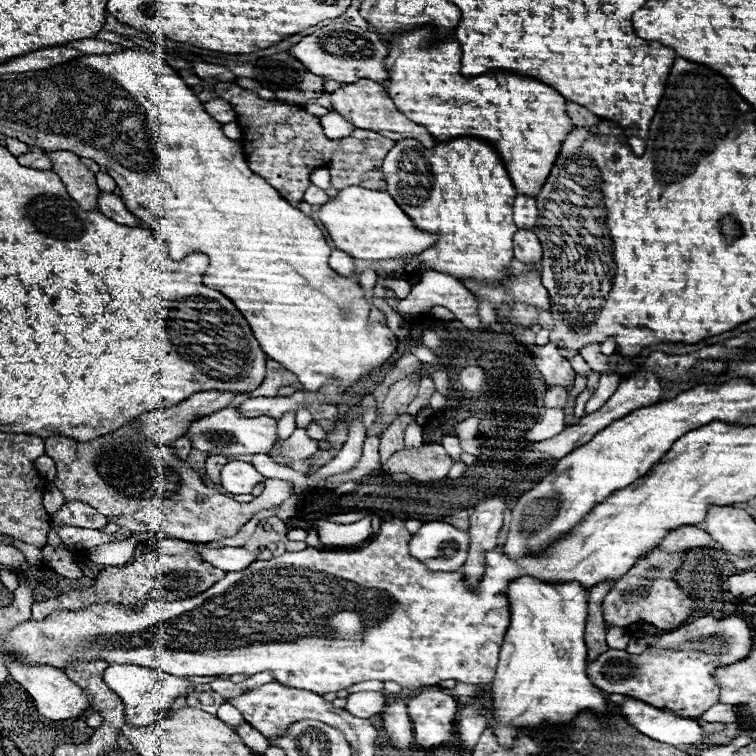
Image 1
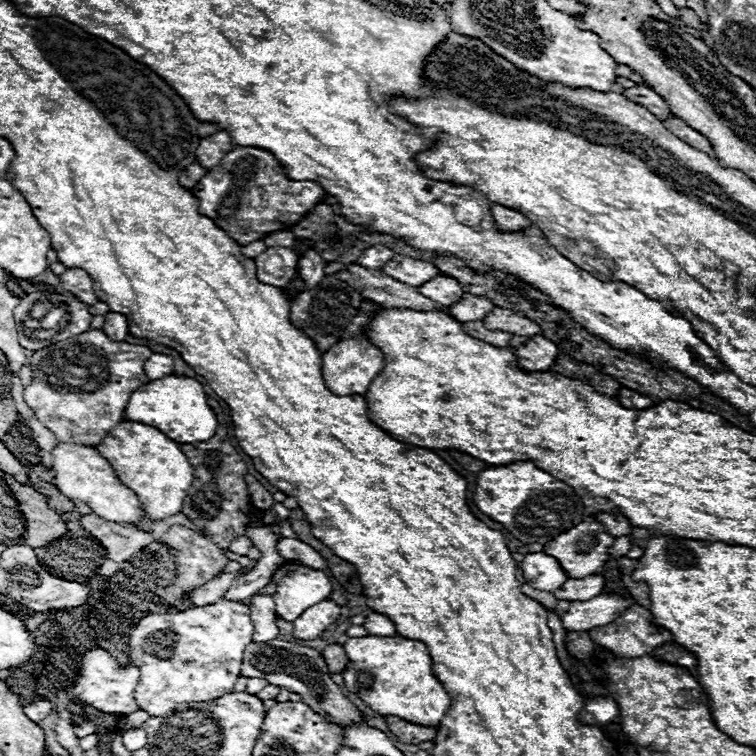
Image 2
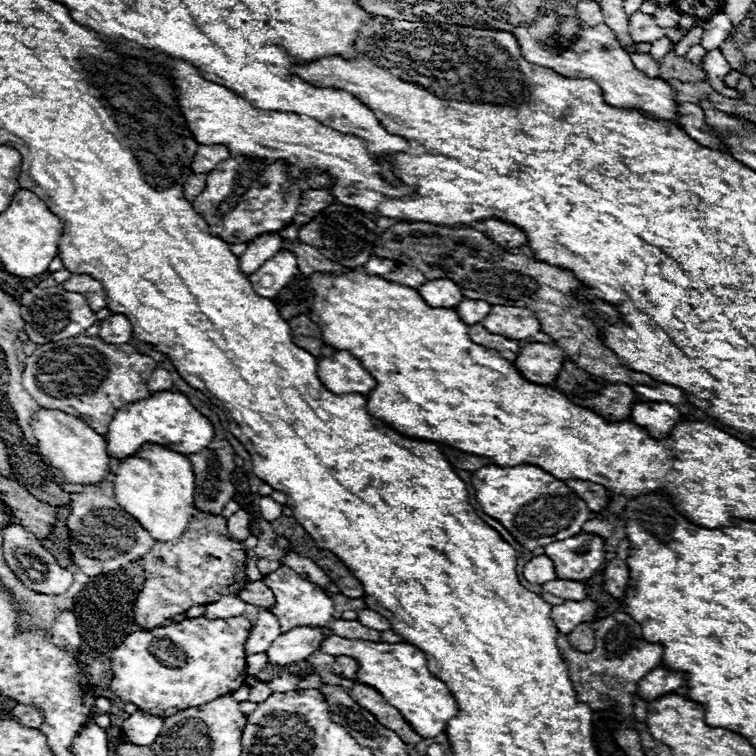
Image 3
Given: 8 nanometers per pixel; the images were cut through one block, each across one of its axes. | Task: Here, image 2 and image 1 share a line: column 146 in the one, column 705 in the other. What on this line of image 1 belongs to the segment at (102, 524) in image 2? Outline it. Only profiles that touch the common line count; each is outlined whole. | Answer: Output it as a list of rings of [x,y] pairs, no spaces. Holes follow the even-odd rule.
[[[684,526],[678,528],[676,532],[670,532],[664,542],[654,548],[654,550],[664,550],[664,552],[678,552],[678,550],[690,550],[690,548],[698,548],[698,546],[710,546],[710,548],[720,548],[710,536],[708,532],[696,528],[696,526]]]

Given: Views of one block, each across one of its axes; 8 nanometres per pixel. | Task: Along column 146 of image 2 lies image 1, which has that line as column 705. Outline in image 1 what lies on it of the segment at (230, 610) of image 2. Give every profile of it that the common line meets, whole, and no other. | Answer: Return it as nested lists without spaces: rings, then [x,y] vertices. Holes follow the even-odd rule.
[[[702,616],[694,620],[692,624],[684,624],[678,630],[666,632],[660,636],[660,640],[652,646],[648,646],[642,654],[628,654],[626,650],[608,650],[598,656],[598,660],[588,664],[588,678],[592,684],[596,684],[600,690],[608,694],[624,694],[632,696],[636,700],[642,700],[654,708],[668,710],[678,716],[686,718],[698,718],[706,710],[710,710],[714,704],[720,702],[720,686],[716,684],[714,670],[730,666],[734,662],[744,660],[752,650],[752,632],[746,624],[746,620],[738,616],[728,616],[722,620],[716,620],[712,616]]]

